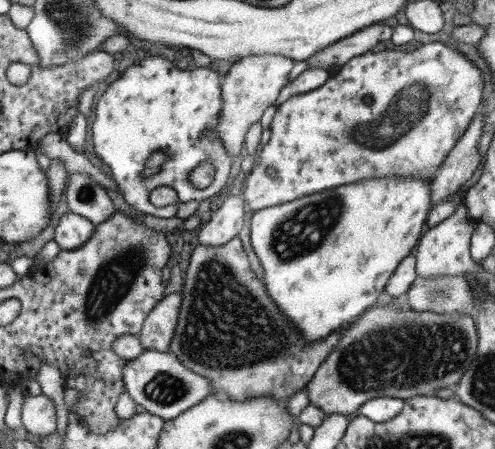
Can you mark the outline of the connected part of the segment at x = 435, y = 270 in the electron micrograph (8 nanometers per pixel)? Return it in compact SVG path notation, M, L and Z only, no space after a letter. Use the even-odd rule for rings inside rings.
M461 201L453 214L439 222L437 226L425 228L418 238L415 249L414 271L419 279L437 279L437 277L457 276L479 270L470 257L469 243L470 234L475 222L467 215L465 204Z

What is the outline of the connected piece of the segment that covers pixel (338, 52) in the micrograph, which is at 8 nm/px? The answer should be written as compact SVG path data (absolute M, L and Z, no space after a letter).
M372 25L349 35L345 39L325 47L321 51L315 52L315 55L309 56L306 60L308 68L325 69L331 64L342 65L346 60L359 56L365 51L369 51L372 46L381 40L390 38L392 28L387 25Z

